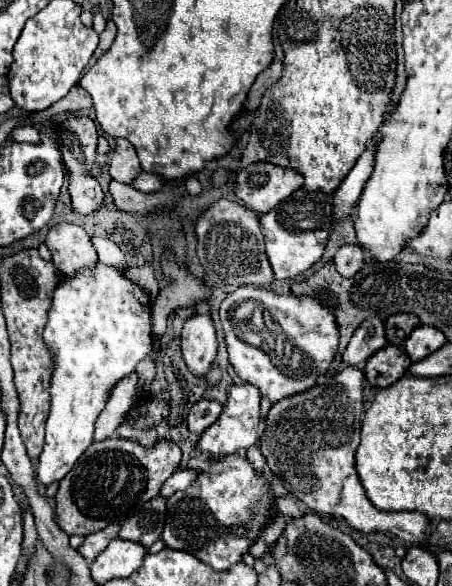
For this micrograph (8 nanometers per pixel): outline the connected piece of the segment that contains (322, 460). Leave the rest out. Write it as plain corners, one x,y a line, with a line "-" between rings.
344,367
328,383
314,385
296,397
286,397
270,407
264,419
264,435
260,439
262,455
272,473
276,473
284,487
300,499
314,513
328,513
344,517
354,529
362,533
390,533
410,543
426,539
428,519
414,511
378,511
368,501
354,469
354,453
360,443
360,417
364,371
358,367

